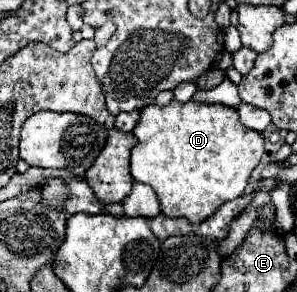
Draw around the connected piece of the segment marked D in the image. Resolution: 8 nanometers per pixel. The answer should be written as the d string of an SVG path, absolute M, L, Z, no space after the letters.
M219 103L149 105L141 111L133 135L139 139L131 151L133 179L153 187L167 217L185 217L191 225L199 225L219 205L243 195L247 179L263 155L261 133L241 125L237 109Z

